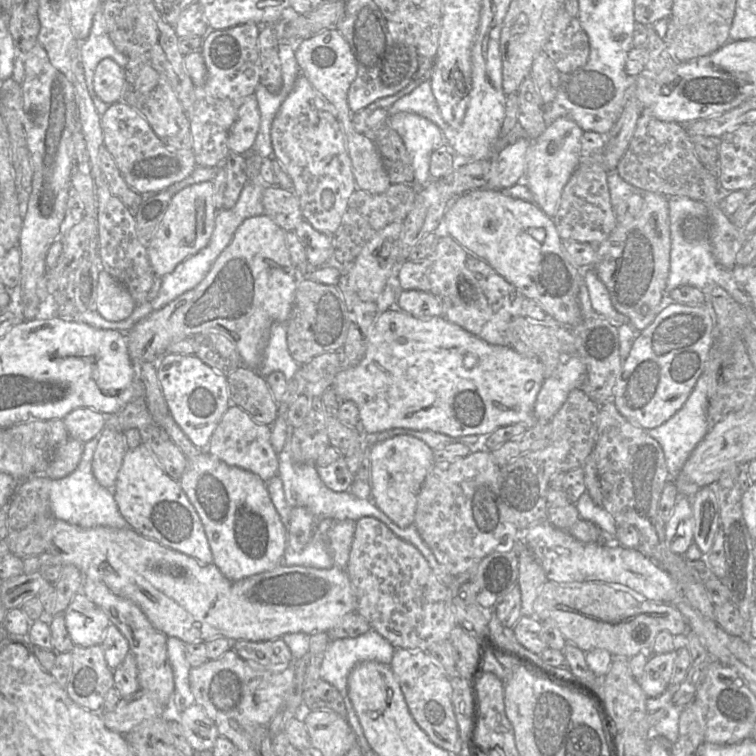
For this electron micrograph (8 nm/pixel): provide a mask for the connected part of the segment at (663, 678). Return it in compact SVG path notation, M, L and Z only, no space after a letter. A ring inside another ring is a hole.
M677 652L652 654L640 679L636 679L648 698L661 695L671 680Z

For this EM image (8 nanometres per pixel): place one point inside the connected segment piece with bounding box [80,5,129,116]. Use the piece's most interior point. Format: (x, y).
(97, 46)

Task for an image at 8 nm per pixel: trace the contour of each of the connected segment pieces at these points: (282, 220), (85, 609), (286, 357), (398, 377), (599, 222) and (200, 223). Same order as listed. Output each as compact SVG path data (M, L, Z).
M265 186L262 194L264 214L285 233L294 232L303 220L298 198L294 192L277 186Z
M82 592L73 597L64 618L72 642L80 647L100 645L110 625L107 615Z
M276 322L271 326L270 336L264 350L263 360L257 372L267 377L274 371L280 371L289 381L300 365L291 356L287 345L287 322Z
M392 307L380 313L375 320L363 359L353 367L342 368L336 374L331 387L341 401L350 400L357 405L360 426L365 433L371 434L394 428L404 428L416 431L429 430L457 438L469 435L489 436L500 427L516 423L524 423L528 427L534 426L536 424L534 405L544 380L543 365L536 358L521 355L510 346L489 344L459 325L448 321L444 316L417 318L396 307Z
M581 165L574 171L563 189L558 211L553 218L562 241L598 246L615 229L618 222L610 199L607 175L601 165Z
M212 181L189 185L174 194L157 231L147 246L148 259L156 277L163 277L171 273L179 263L207 246L214 229L216 213L218 212L215 209L213 194Z

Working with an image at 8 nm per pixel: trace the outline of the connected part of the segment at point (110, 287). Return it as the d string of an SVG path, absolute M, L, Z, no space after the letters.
M106 271L98 276L95 309L106 320L119 322L127 319L136 304L127 288Z

